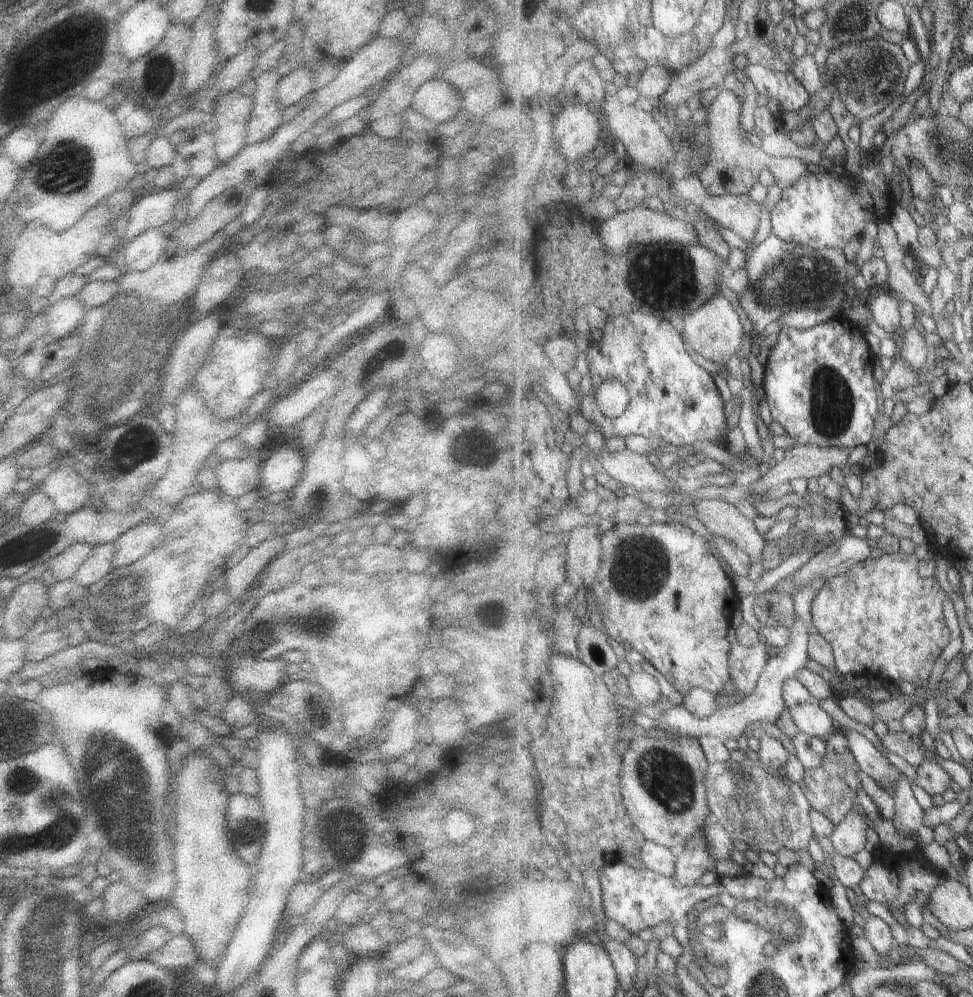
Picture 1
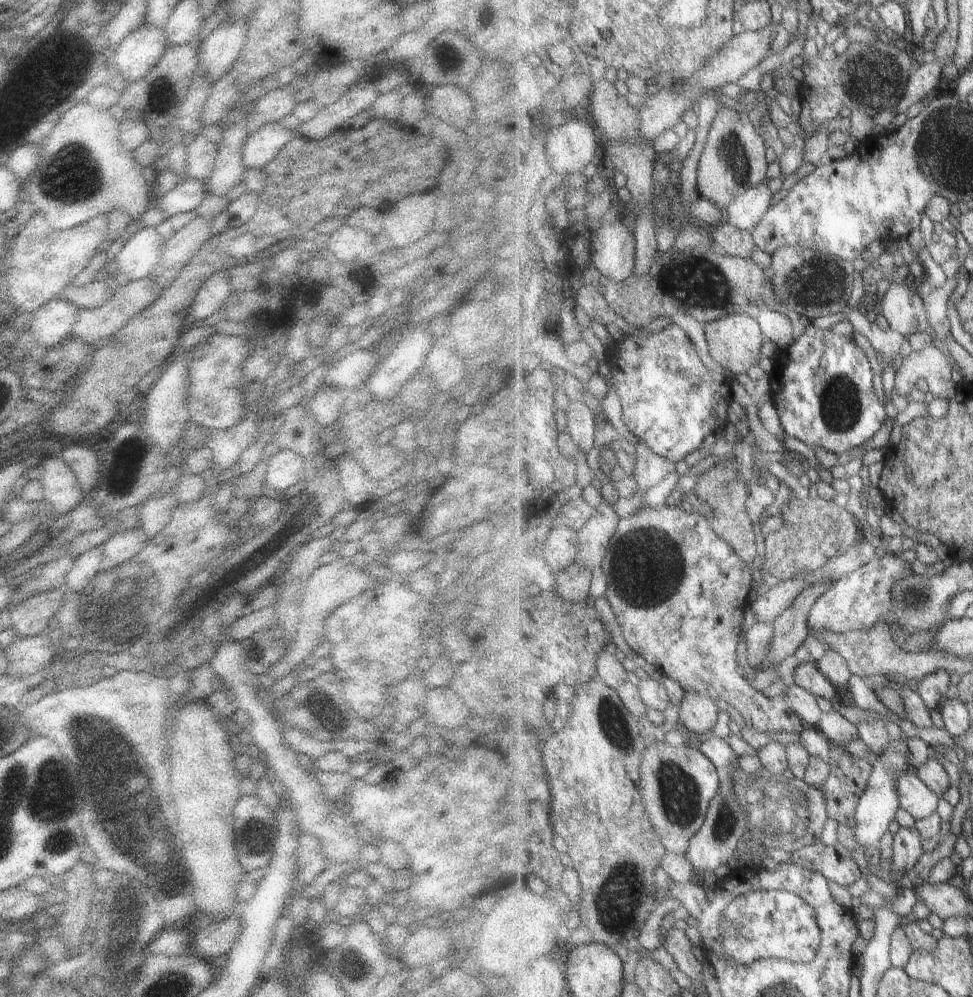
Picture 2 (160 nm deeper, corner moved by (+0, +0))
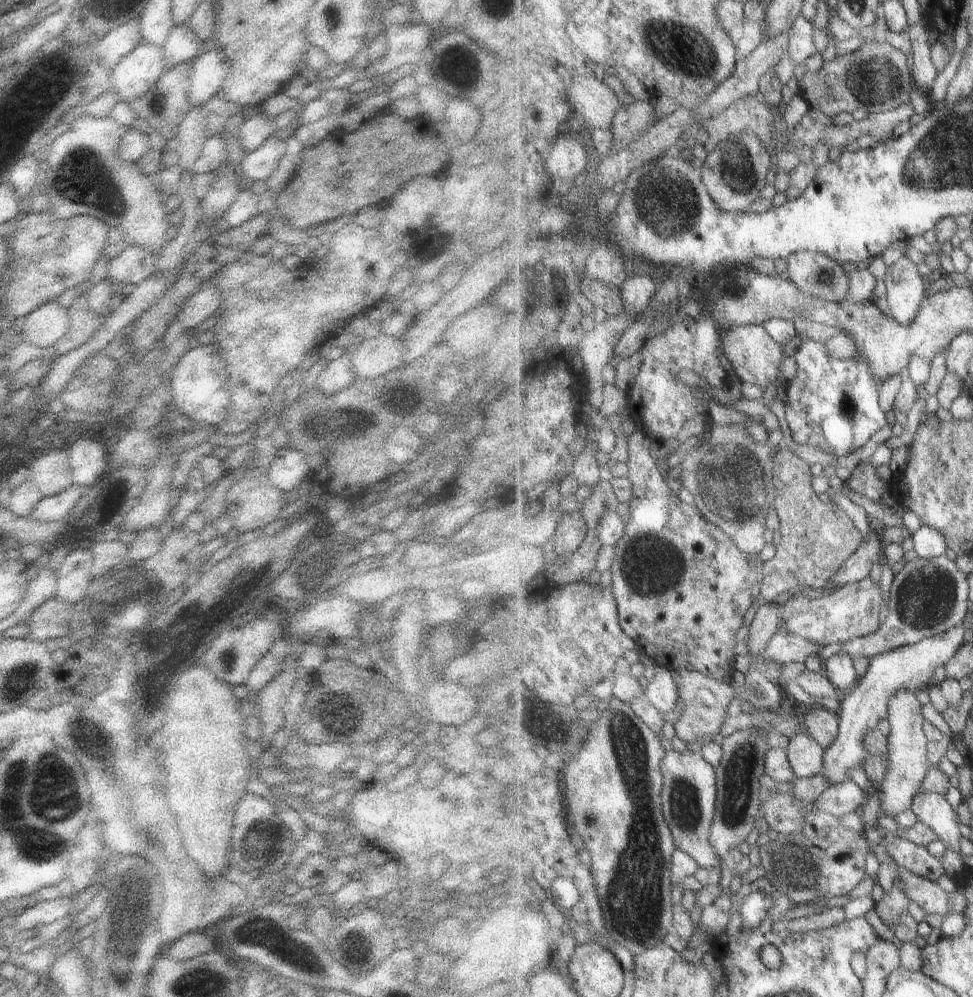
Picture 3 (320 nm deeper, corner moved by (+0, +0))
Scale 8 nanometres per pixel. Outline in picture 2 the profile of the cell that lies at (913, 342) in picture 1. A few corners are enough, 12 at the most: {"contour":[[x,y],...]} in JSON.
{"contour":[[935,341],[899,360],[894,388],[903,397],[917,380],[936,398],[953,399],[950,355]]}

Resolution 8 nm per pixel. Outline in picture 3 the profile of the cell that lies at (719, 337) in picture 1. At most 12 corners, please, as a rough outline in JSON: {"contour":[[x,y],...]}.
{"contour":[[763,325],[733,326],[722,350],[741,382],[784,379],[783,346]]}

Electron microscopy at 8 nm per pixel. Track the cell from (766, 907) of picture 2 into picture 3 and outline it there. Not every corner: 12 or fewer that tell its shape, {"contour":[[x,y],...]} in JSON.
{"contour":[[764,891],[744,897],[740,908],[743,933],[761,929],[774,898]]}

